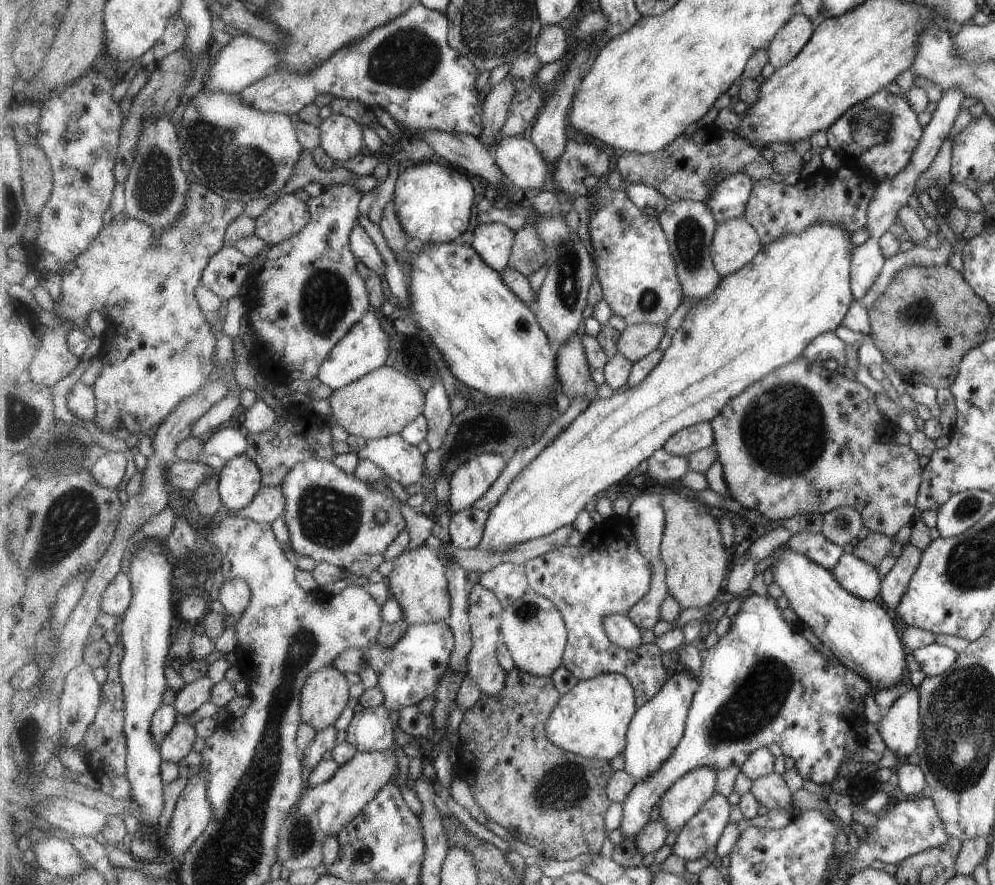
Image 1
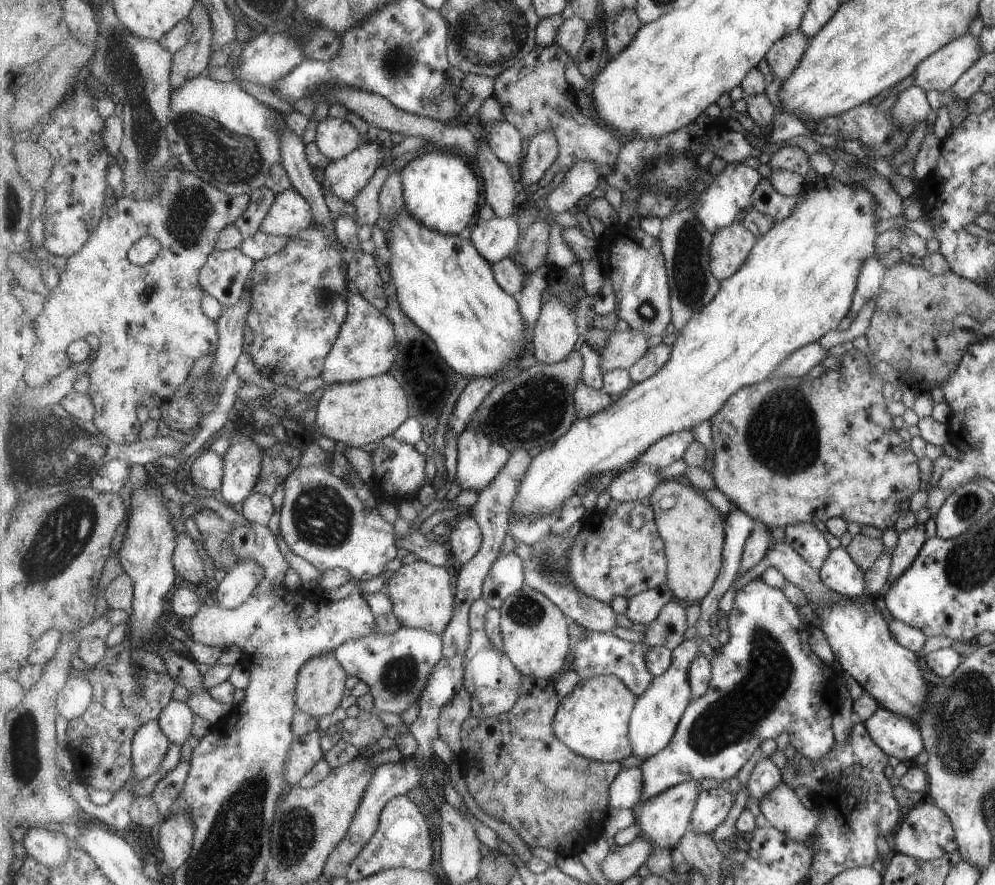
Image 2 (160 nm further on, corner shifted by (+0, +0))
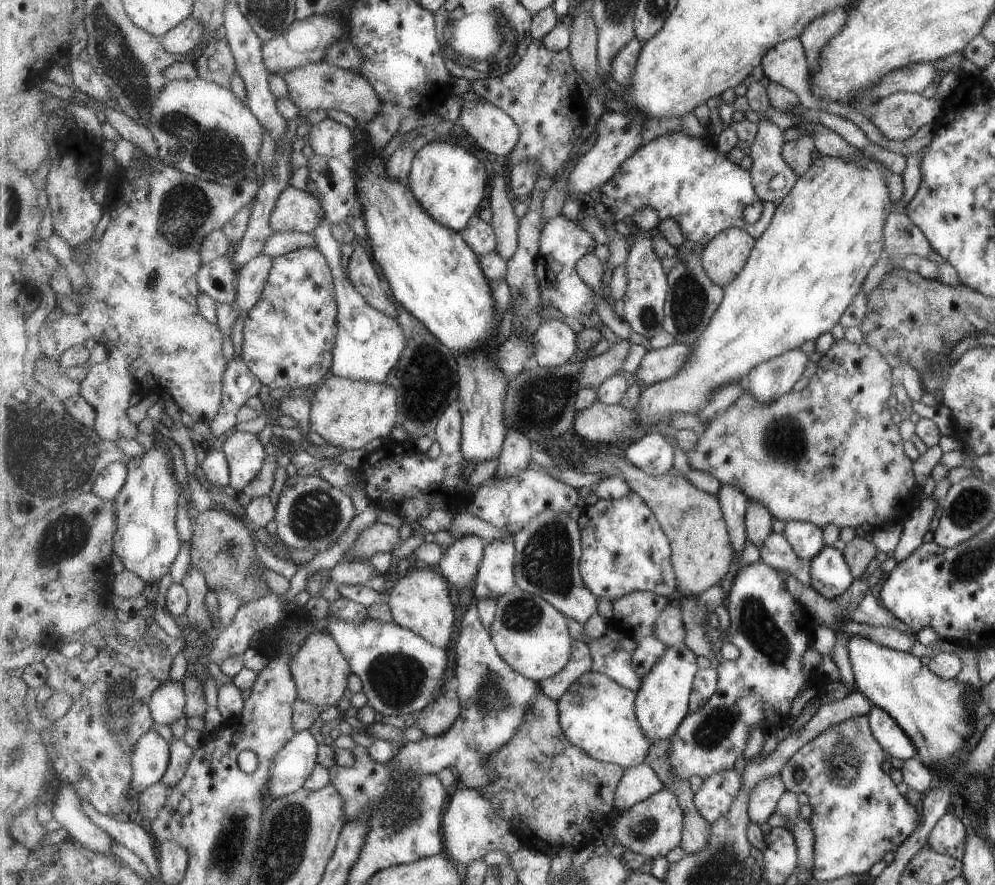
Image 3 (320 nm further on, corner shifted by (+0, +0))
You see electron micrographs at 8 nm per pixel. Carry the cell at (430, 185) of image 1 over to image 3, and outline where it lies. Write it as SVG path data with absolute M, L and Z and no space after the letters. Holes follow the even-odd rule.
M431 142L415 156L409 188L433 220L459 231L467 228L469 220L486 204L490 180L483 162L467 148L453 142Z

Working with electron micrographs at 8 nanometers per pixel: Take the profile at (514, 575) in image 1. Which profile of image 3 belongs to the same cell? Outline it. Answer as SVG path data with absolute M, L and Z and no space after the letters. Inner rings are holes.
M508 534L501 540L486 543L485 558L481 562L475 585L476 599L499 600L511 586L518 586L515 558L517 550L513 535Z

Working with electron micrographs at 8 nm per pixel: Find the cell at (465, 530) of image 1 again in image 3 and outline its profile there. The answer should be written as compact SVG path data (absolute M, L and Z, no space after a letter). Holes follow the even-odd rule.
M476 535L457 539L442 554L442 560L436 568L452 586L469 588L479 573L485 548L486 542Z

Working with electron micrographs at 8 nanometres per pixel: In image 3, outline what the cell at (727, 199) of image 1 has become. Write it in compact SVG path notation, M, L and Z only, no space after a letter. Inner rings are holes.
M669 132L661 138L655 138L653 142L649 142L637 150L631 158L627 158L621 164L617 175L601 187L602 203L612 215L614 223L619 221L627 225L636 225L632 219L633 214L643 206L651 206L659 212L661 221L668 218L676 221L687 241L694 241L704 246L712 242L717 234L732 227L747 230L756 239L761 238L769 230L774 214L777 214L778 204L769 201L764 209L763 218L758 224L749 225L749 222L745 222L745 208L749 204L755 201L764 204L764 201L757 196L753 176L750 171L743 170L739 164L735 164L733 158L726 158L725 155L720 156L715 143L709 141L707 136L695 138L695 136L689 136L687 132L685 134L683 132L675 132L675 134Z

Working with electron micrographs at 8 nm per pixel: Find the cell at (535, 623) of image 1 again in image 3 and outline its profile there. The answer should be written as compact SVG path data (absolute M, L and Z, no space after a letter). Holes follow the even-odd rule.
M519 589L499 598L496 614L491 628L492 638L499 654L516 672L540 684L568 666L575 641L569 632L568 617L553 604Z

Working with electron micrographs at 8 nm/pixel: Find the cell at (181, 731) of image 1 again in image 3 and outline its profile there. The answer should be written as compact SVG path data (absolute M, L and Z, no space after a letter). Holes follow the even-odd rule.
M169 679L163 686L157 688L157 692L151 698L151 711L156 724L161 726L170 726L183 714L187 715L186 692L184 689L187 681L173 682Z

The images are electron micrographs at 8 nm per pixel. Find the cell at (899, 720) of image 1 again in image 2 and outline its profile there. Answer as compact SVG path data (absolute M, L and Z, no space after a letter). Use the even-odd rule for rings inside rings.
M878 707L863 724L873 743L900 762L912 763L923 749L920 728L914 720Z

